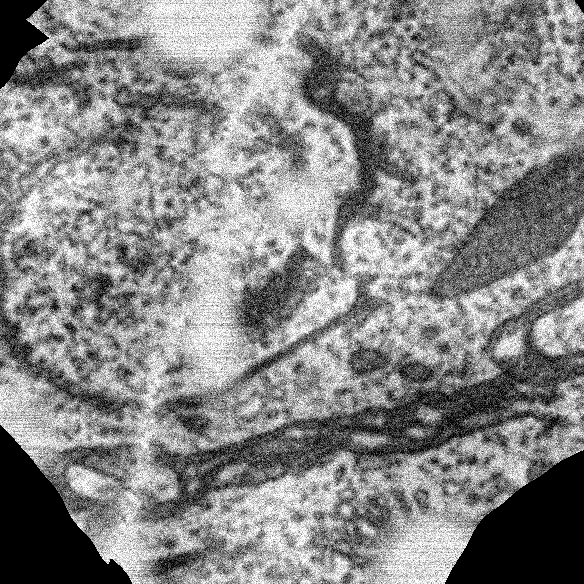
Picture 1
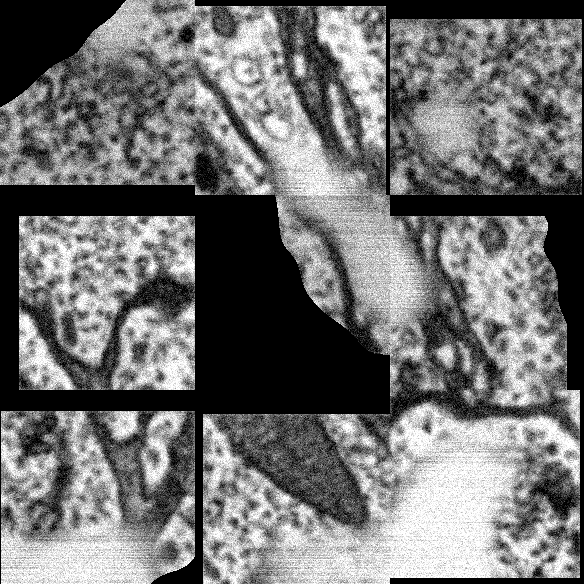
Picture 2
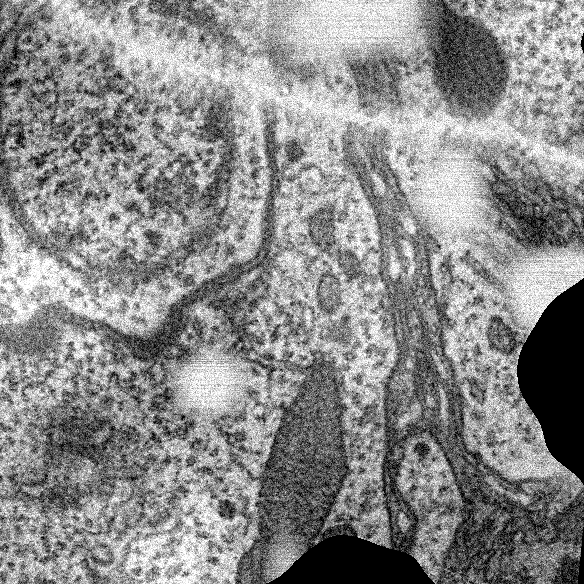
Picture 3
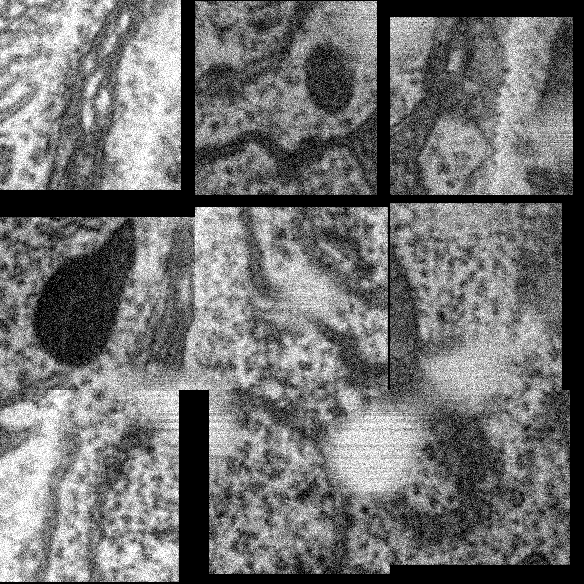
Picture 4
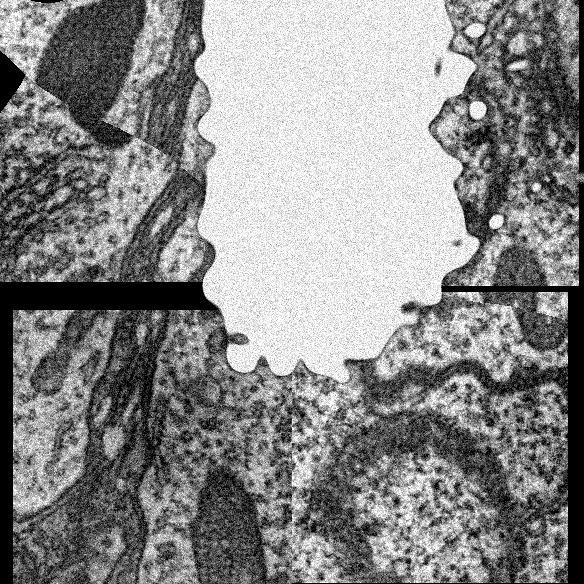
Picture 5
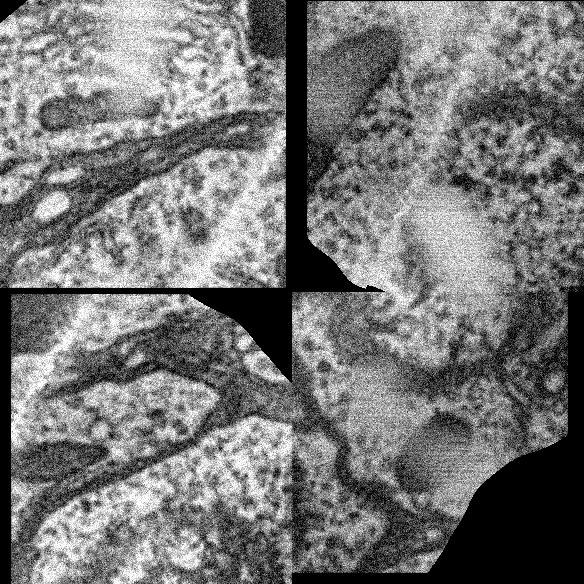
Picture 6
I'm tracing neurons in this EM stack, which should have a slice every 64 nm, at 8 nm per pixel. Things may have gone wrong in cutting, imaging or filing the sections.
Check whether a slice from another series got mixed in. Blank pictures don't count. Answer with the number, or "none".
none

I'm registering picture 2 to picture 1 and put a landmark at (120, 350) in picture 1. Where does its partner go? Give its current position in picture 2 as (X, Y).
(18, 464)

